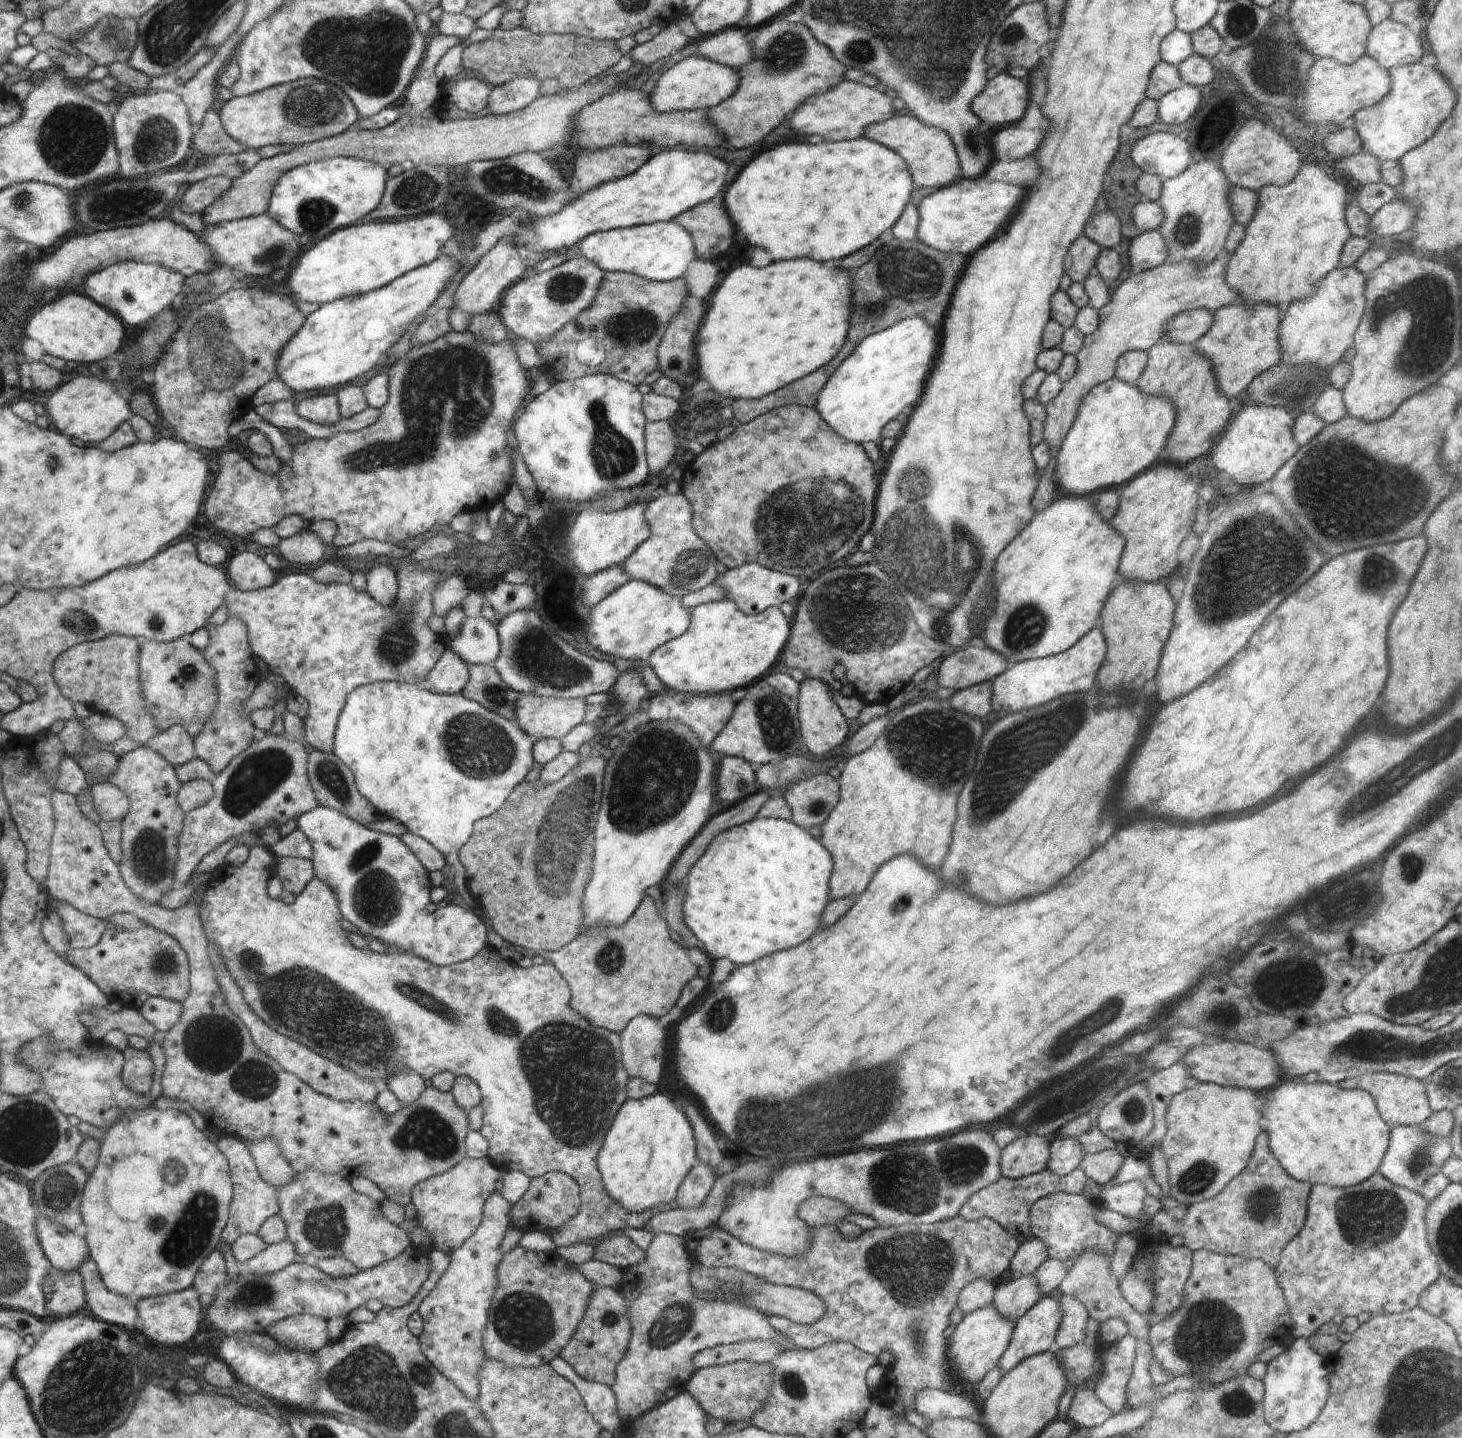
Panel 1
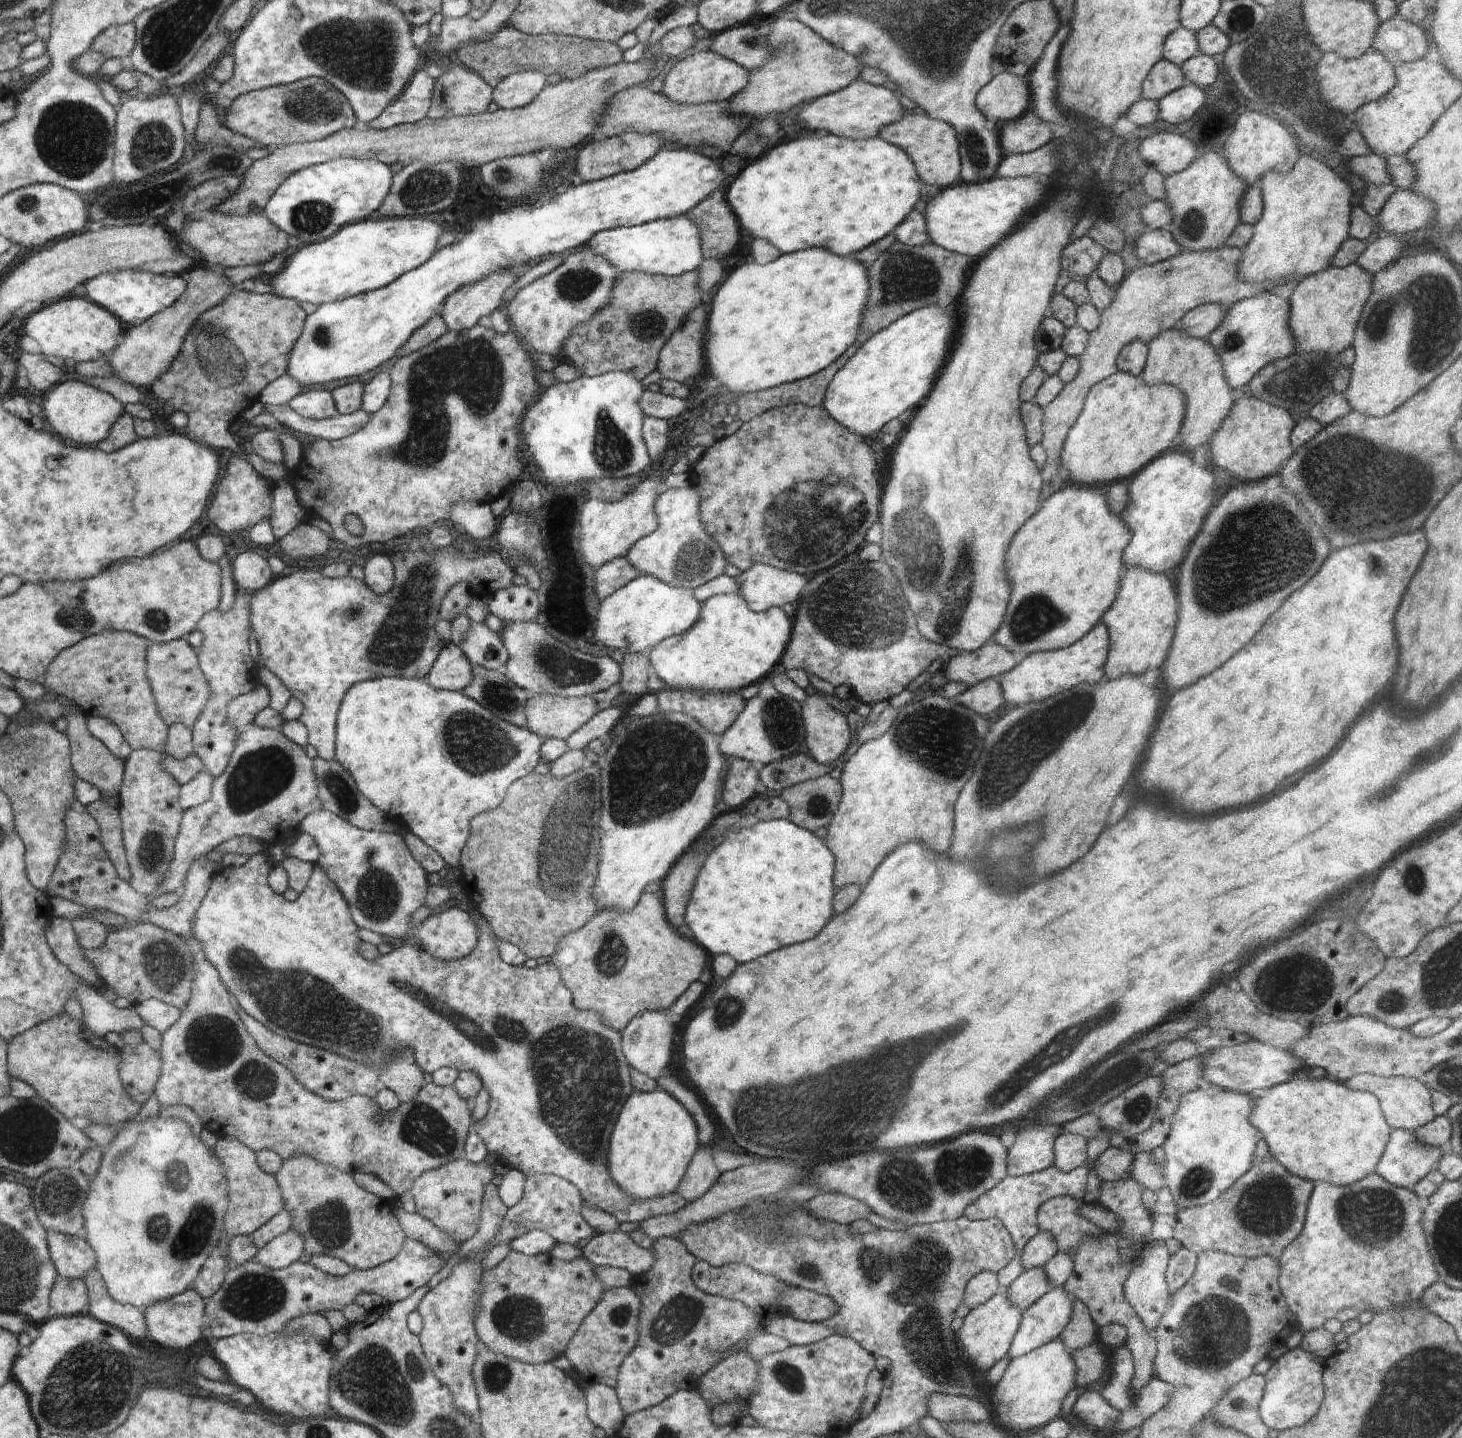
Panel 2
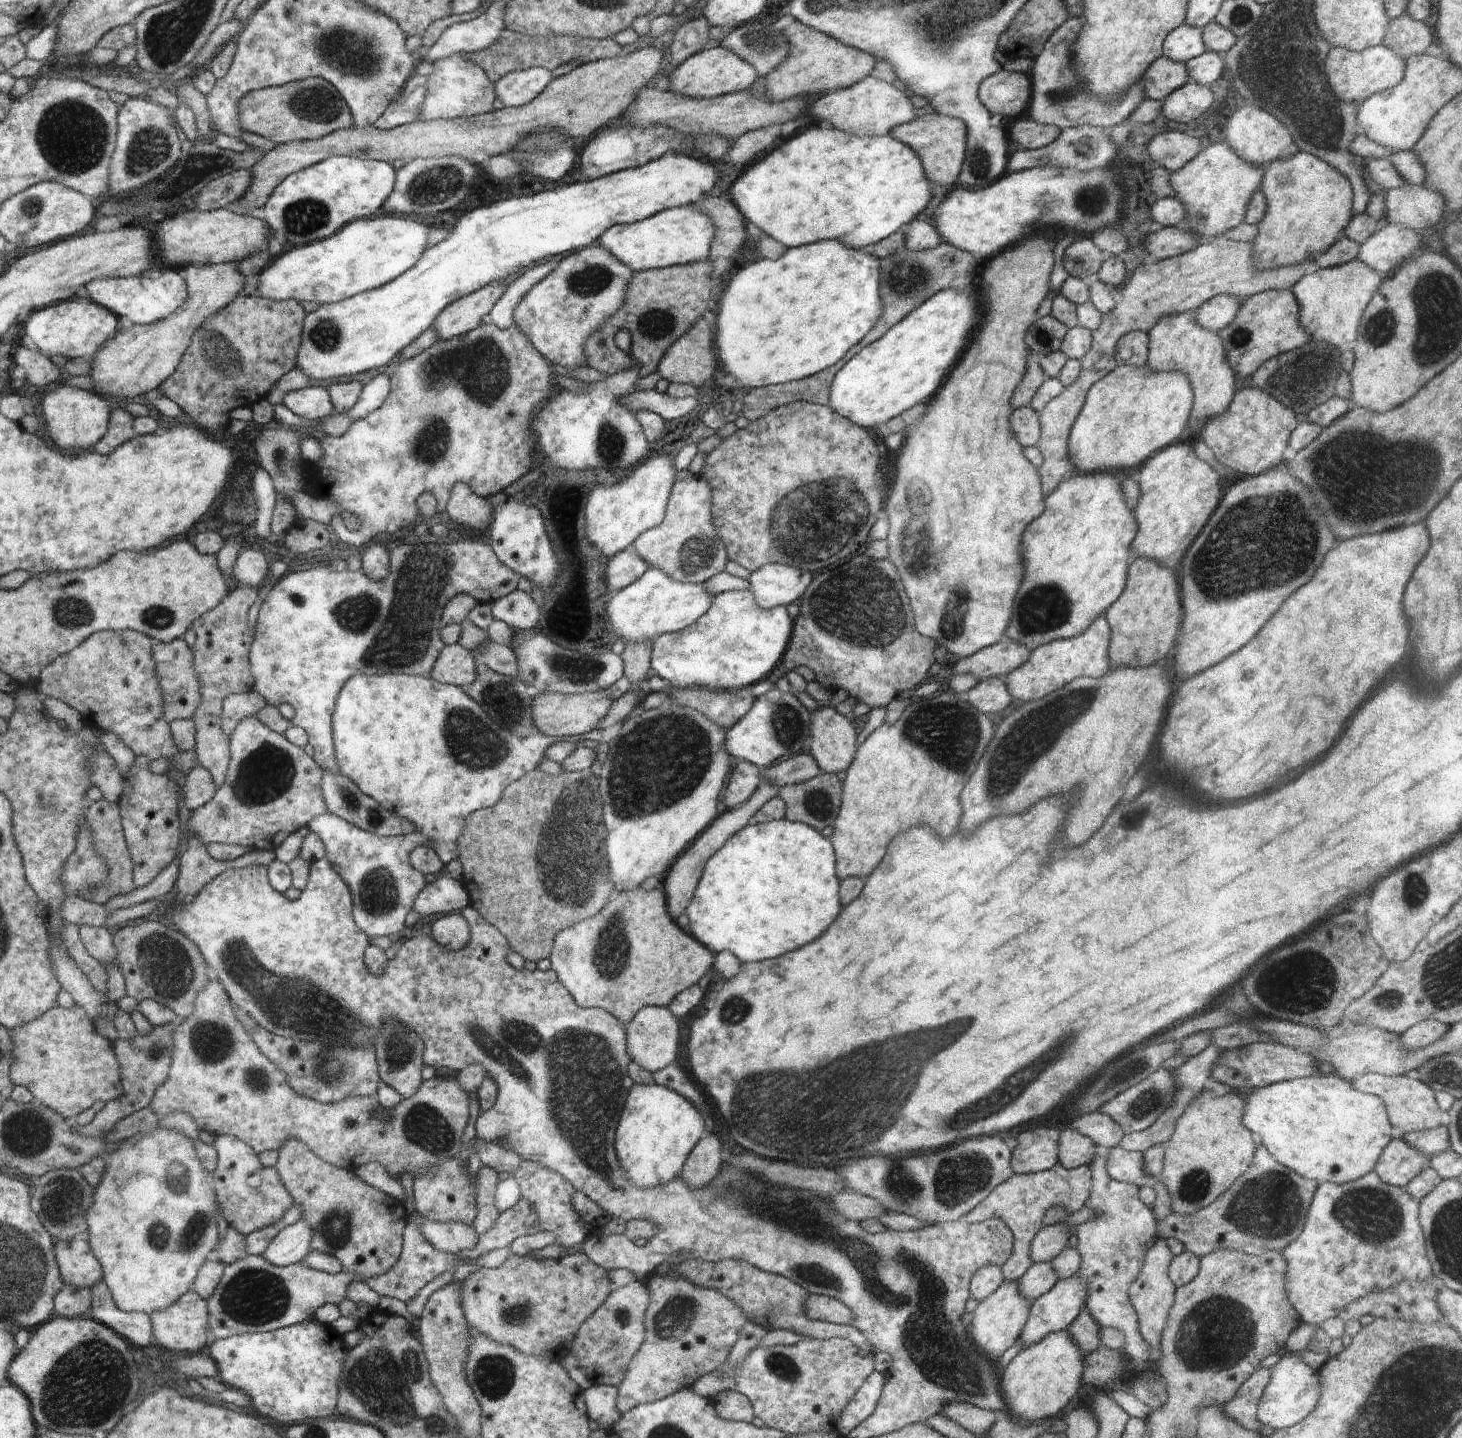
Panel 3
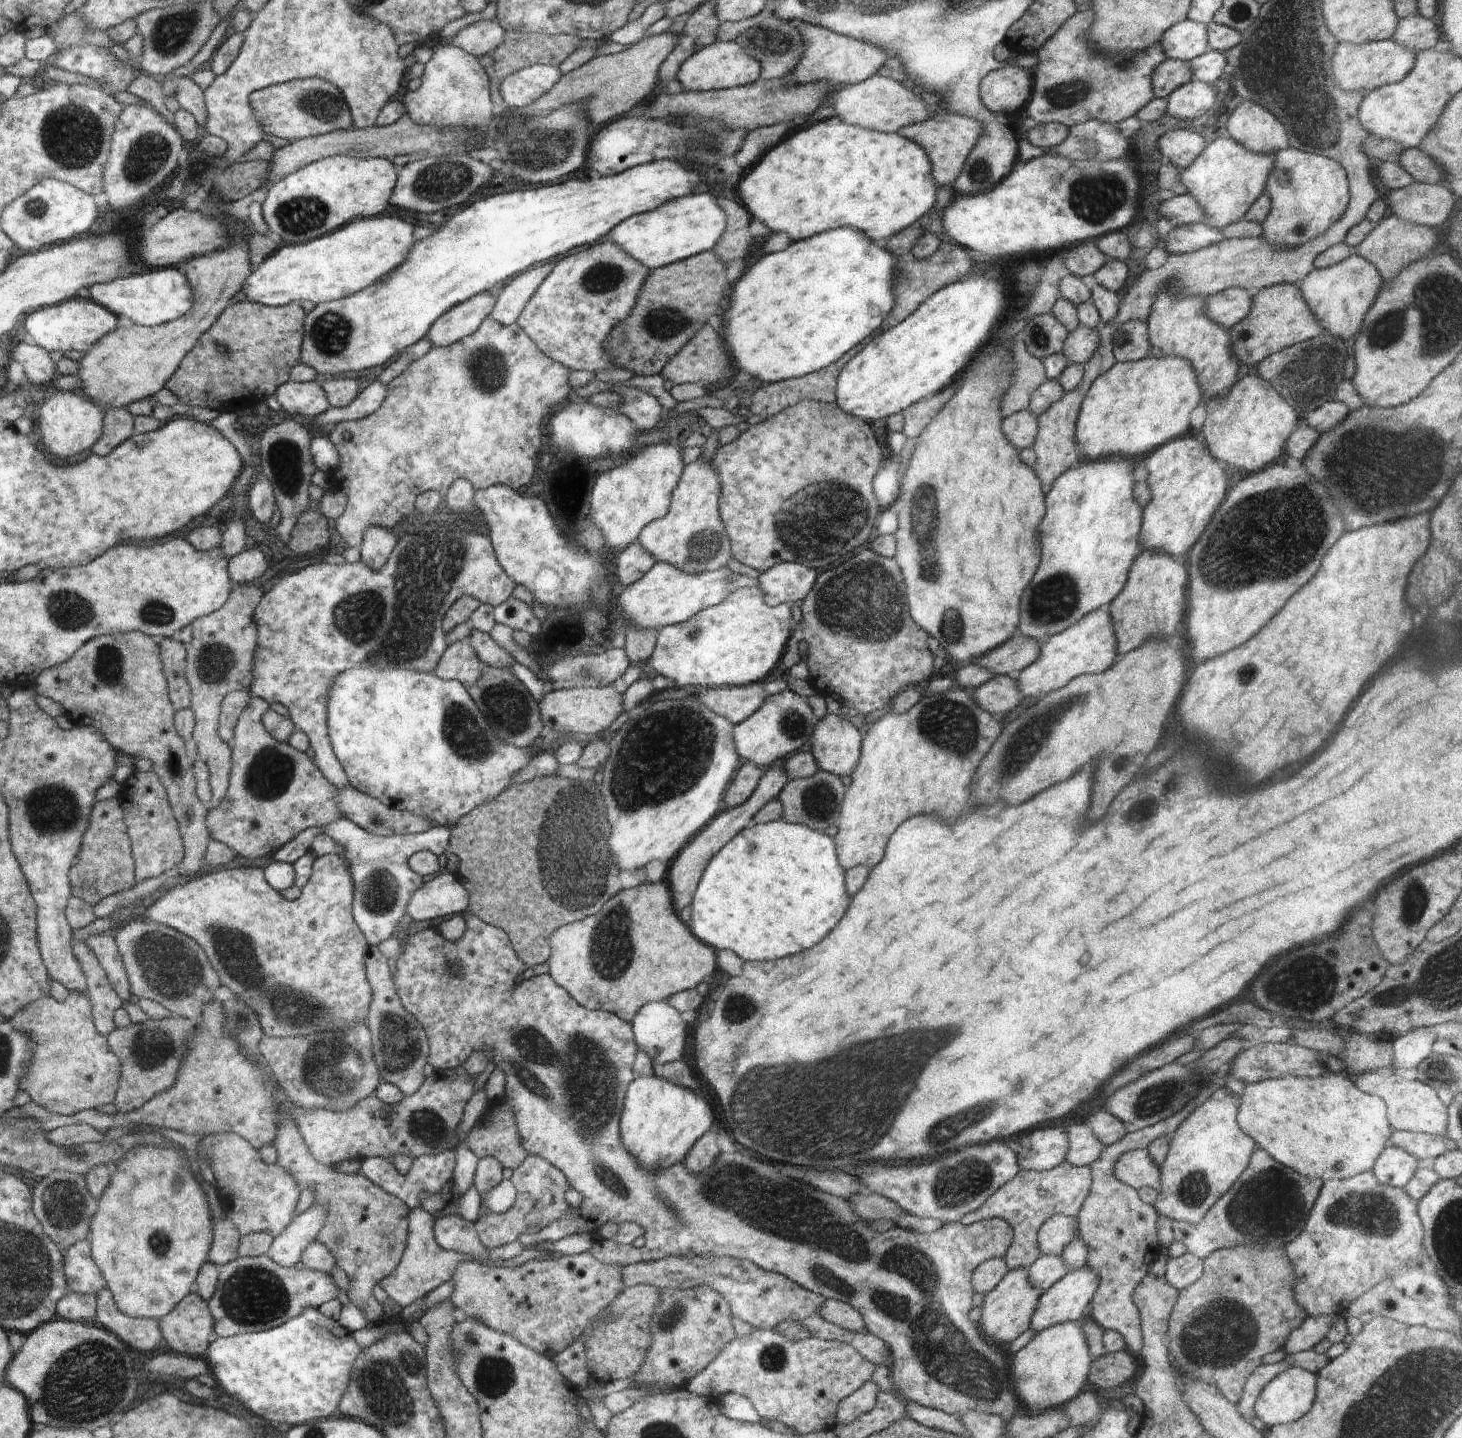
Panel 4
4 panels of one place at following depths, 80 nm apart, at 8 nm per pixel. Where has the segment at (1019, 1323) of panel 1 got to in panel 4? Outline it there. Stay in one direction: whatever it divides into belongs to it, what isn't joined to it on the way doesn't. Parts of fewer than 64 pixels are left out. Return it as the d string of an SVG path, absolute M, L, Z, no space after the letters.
M1086 1266L1080 1270L1067 1272L1056 1284L1053 1284L1040 1295L1028 1330L1037 1335L1050 1326L1078 1321L1087 1313L1089 1302L1094 1296L1098 1281L1097 1272L1088 1269Z

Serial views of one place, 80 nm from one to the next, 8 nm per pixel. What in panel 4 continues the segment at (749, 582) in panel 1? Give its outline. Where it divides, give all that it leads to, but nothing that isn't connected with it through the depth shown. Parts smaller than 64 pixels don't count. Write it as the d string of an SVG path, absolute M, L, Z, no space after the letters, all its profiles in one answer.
M781 561L765 570L757 579L765 593L765 601L775 607L782 603L795 604L806 600L817 576L817 570L803 564Z

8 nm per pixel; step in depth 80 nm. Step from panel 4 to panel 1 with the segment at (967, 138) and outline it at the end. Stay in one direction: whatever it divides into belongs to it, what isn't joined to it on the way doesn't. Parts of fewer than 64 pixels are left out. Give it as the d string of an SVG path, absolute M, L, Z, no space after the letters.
M892 115L882 122L866 126L866 138L872 138L877 143L890 146L904 159L915 187L936 186L942 188L960 180L961 168L959 156L949 134L938 127L929 127L911 115Z

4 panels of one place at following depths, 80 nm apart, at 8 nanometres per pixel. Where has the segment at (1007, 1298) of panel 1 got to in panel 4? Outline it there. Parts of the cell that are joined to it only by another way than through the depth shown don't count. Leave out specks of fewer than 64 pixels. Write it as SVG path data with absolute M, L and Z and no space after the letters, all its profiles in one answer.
M1040 1255L1027 1271L1029 1283L1042 1294L1067 1273L1067 1268L1060 1255Z

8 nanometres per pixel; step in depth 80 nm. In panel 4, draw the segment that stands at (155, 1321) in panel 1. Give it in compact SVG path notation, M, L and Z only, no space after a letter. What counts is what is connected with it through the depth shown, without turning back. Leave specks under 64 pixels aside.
M198 1293L187 1294L171 1312L160 1317L159 1329L166 1344L189 1357L204 1357L208 1336L215 1326L214 1316Z

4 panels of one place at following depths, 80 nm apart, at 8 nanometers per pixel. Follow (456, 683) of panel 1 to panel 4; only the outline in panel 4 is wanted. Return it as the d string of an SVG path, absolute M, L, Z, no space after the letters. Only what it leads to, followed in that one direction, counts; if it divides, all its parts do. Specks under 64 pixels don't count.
M450 643L434 672L441 679L456 679L465 685L474 685L482 676L482 661L474 654L470 643Z

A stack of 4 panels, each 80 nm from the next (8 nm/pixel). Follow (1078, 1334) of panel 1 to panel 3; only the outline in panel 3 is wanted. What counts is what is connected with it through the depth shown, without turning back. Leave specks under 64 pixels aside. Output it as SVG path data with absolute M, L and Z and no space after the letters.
M1085 1306L1081 1308L1080 1314L1072 1321L1066 1332L1084 1355L1096 1350L1096 1347L1101 1343L1100 1326Z

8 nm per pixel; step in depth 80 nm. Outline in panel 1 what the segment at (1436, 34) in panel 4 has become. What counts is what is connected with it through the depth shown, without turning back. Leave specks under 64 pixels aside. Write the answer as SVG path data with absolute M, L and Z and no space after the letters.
M1388 17L1370 29L1365 54L1390 70L1392 67L1420 62L1423 46L1408 25Z

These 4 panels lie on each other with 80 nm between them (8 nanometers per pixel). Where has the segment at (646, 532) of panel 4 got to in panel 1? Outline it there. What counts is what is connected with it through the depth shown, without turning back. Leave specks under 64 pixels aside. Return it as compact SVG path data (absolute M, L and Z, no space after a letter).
M666 492L652 500L646 505L646 520L650 524L650 536L622 564L623 572L630 579L643 580L678 598L715 582L719 576L716 571L718 556L696 532L692 506L686 495Z

